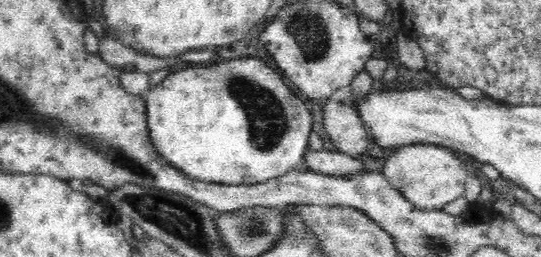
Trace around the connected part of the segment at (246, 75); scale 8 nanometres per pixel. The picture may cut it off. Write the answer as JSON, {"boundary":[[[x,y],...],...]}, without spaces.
{"boundary":[[[236,57],[211,66],[187,66],[167,75],[145,94],[147,127],[159,153],[179,173],[195,181],[253,185],[271,181],[303,165],[312,132],[312,115],[281,76],[253,57]]]}

